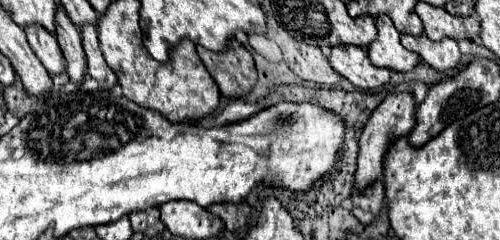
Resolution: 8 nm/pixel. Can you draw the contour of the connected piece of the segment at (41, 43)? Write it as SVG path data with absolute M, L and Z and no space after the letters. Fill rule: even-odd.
M31 24L23 28L27 34L27 42L33 48L33 52L37 54L37 58L41 60L41 64L47 68L49 74L59 74L65 68L65 60L63 54L59 50L57 38L47 32L45 28L41 28L39 24Z

